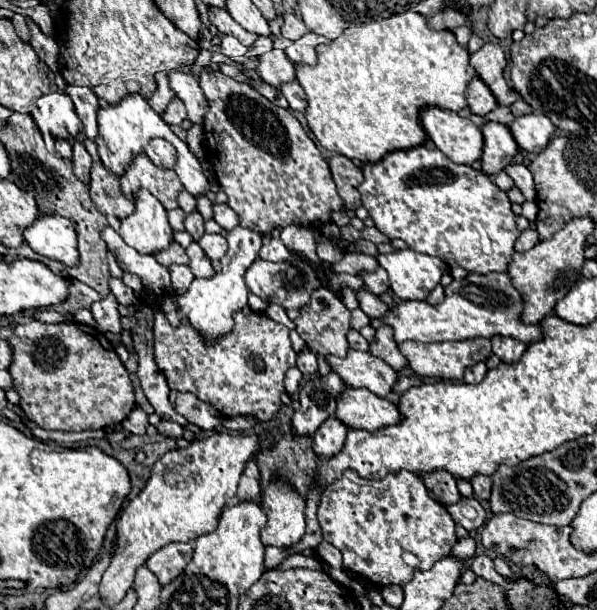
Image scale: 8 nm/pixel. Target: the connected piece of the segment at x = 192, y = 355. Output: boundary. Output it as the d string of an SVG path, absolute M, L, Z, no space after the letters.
M144 290L142 302L154 310L154 360L162 374L168 380L168 386L178 392L190 392L198 396L200 400L212 404L222 416L240 416L240 414L252 414L260 422L270 420L282 406L280 394L284 392L284 374L288 368L296 366L296 352L292 350L290 338L288 338L288 328L270 320L264 312L250 312L244 314L238 310L234 314L234 330L224 334L216 342L208 342L198 330L190 326L190 322L184 318L178 328L174 328L166 314L162 312L162 302L166 300L166 294L154 294L152 290Z

